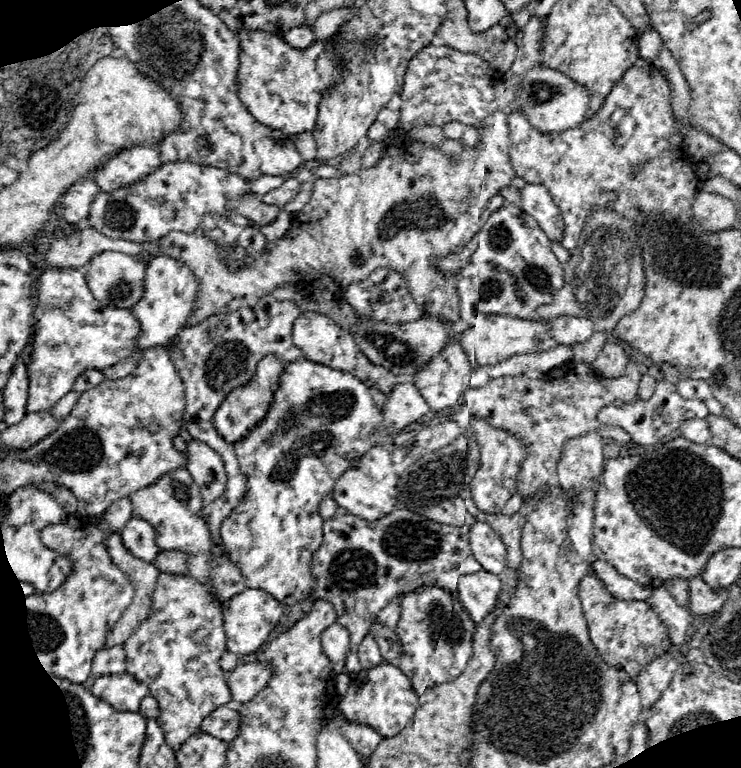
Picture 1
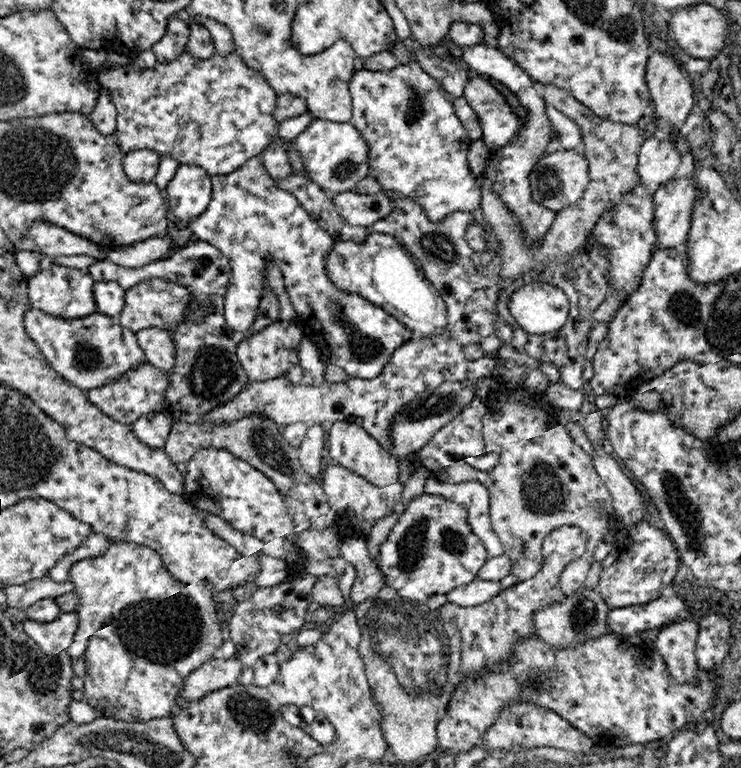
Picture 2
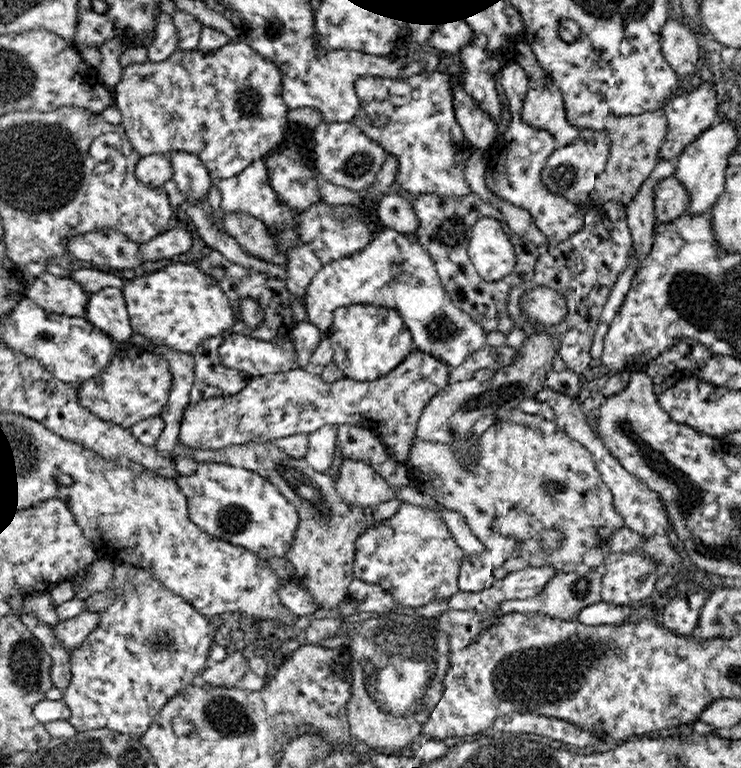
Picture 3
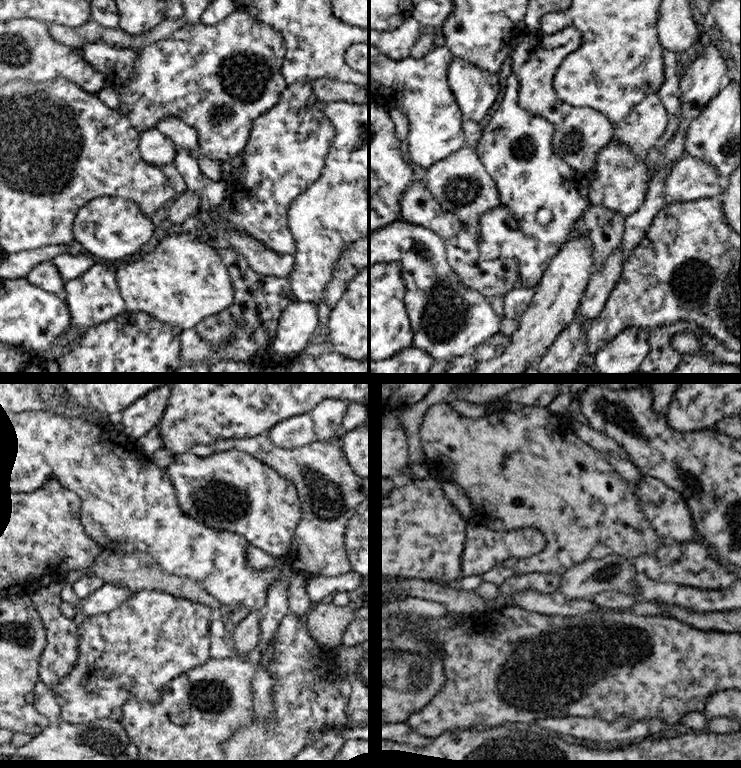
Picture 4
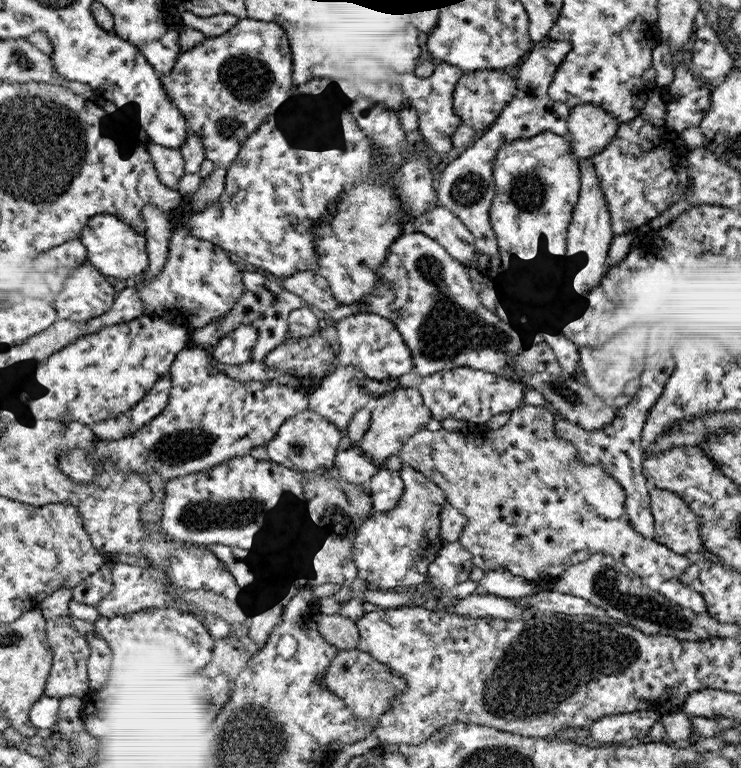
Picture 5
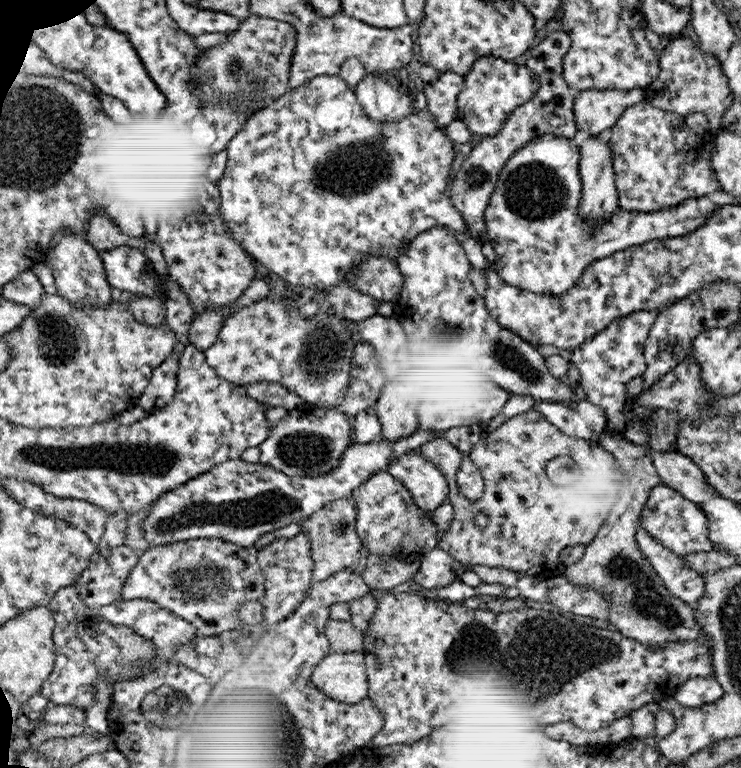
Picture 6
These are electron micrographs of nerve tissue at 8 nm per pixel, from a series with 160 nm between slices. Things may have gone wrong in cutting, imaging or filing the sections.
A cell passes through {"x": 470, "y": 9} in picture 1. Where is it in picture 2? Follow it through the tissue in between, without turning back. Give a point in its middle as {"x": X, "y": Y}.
{"x": 630, "y": 620}

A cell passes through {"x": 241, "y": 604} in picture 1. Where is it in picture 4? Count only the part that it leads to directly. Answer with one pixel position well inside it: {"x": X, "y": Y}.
{"x": 185, "y": 137}

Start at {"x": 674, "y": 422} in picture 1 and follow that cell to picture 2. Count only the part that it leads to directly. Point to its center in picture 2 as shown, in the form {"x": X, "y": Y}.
{"x": 256, "y": 626}

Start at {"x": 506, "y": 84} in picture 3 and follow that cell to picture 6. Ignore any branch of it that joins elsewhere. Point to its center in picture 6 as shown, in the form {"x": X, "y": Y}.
{"x": 535, "y": 238}

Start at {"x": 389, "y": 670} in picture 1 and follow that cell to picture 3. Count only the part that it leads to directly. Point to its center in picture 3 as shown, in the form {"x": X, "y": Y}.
{"x": 63, "y": 295}

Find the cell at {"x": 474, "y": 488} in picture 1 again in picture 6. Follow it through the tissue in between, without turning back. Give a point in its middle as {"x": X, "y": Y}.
{"x": 238, "y": 501}

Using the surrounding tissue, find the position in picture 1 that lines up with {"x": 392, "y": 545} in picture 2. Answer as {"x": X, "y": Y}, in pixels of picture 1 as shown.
{"x": 521, "y": 305}

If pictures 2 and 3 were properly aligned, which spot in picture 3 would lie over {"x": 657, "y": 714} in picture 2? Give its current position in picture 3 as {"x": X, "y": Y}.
{"x": 651, "y": 710}

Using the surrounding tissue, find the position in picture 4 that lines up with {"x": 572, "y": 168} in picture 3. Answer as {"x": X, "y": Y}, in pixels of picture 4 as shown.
{"x": 572, "y": 148}

